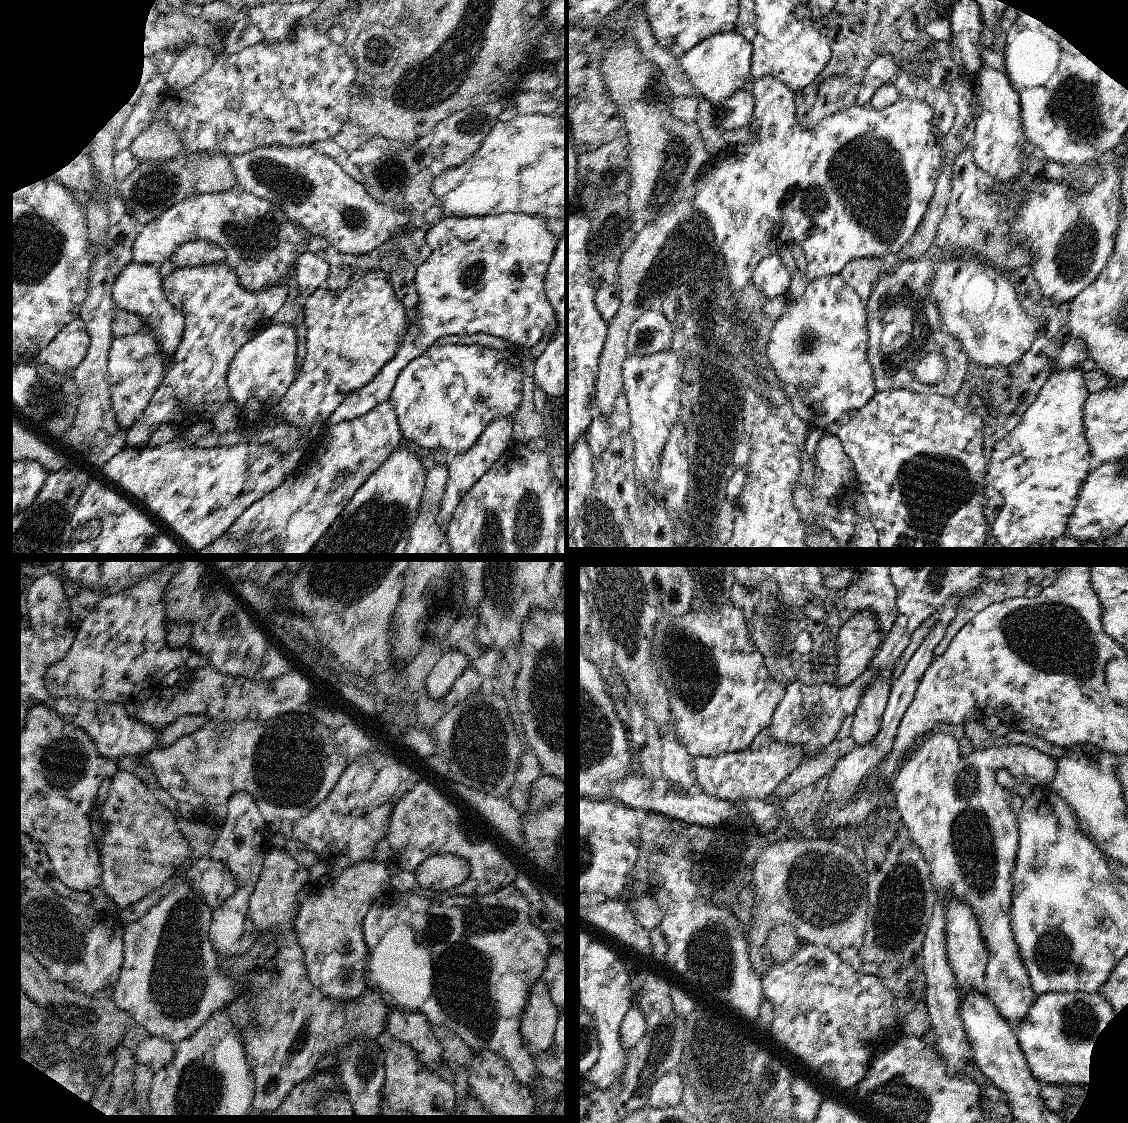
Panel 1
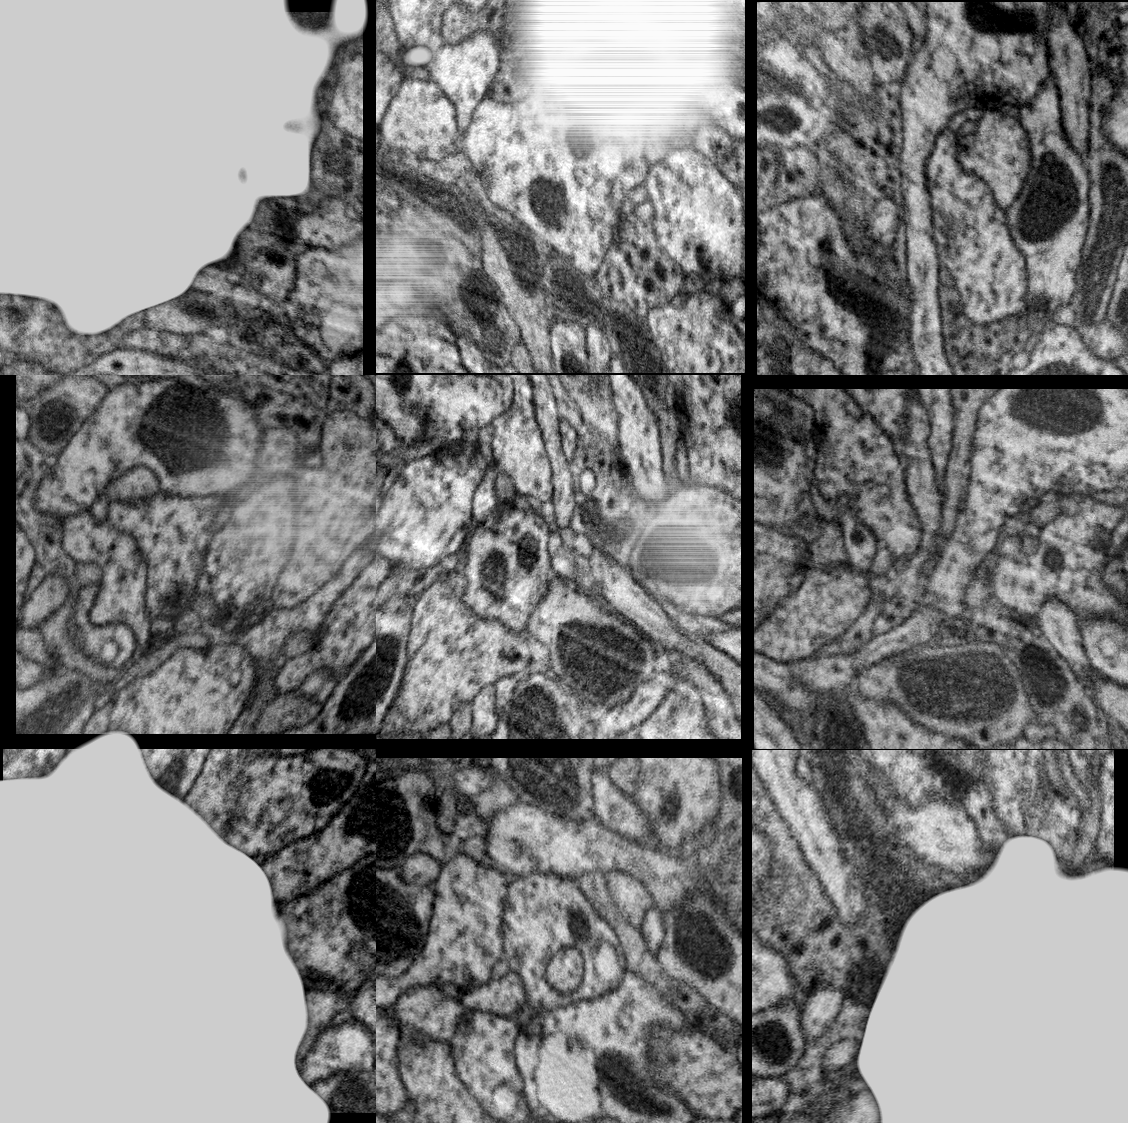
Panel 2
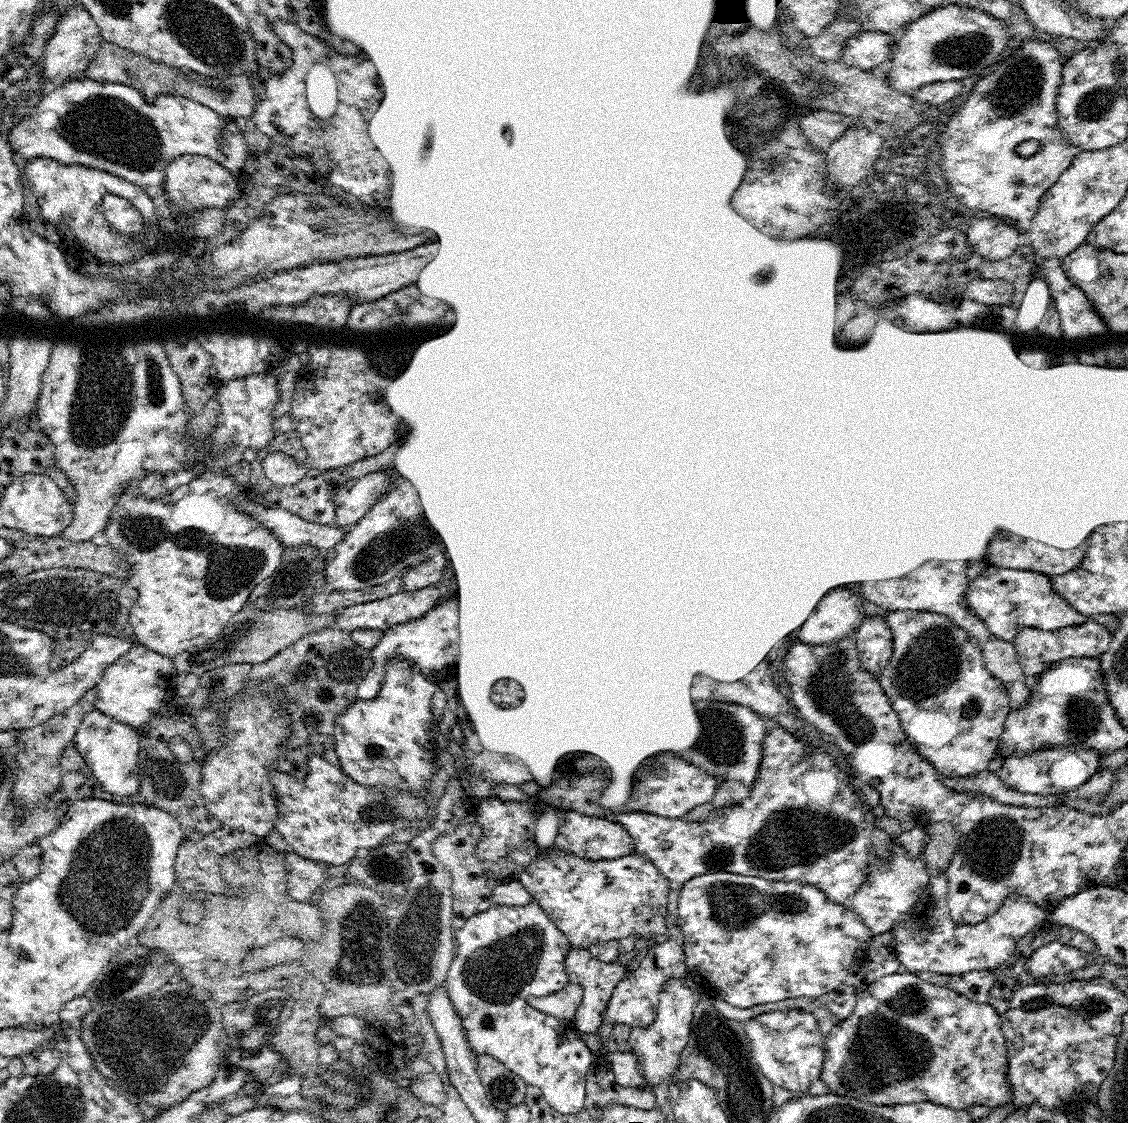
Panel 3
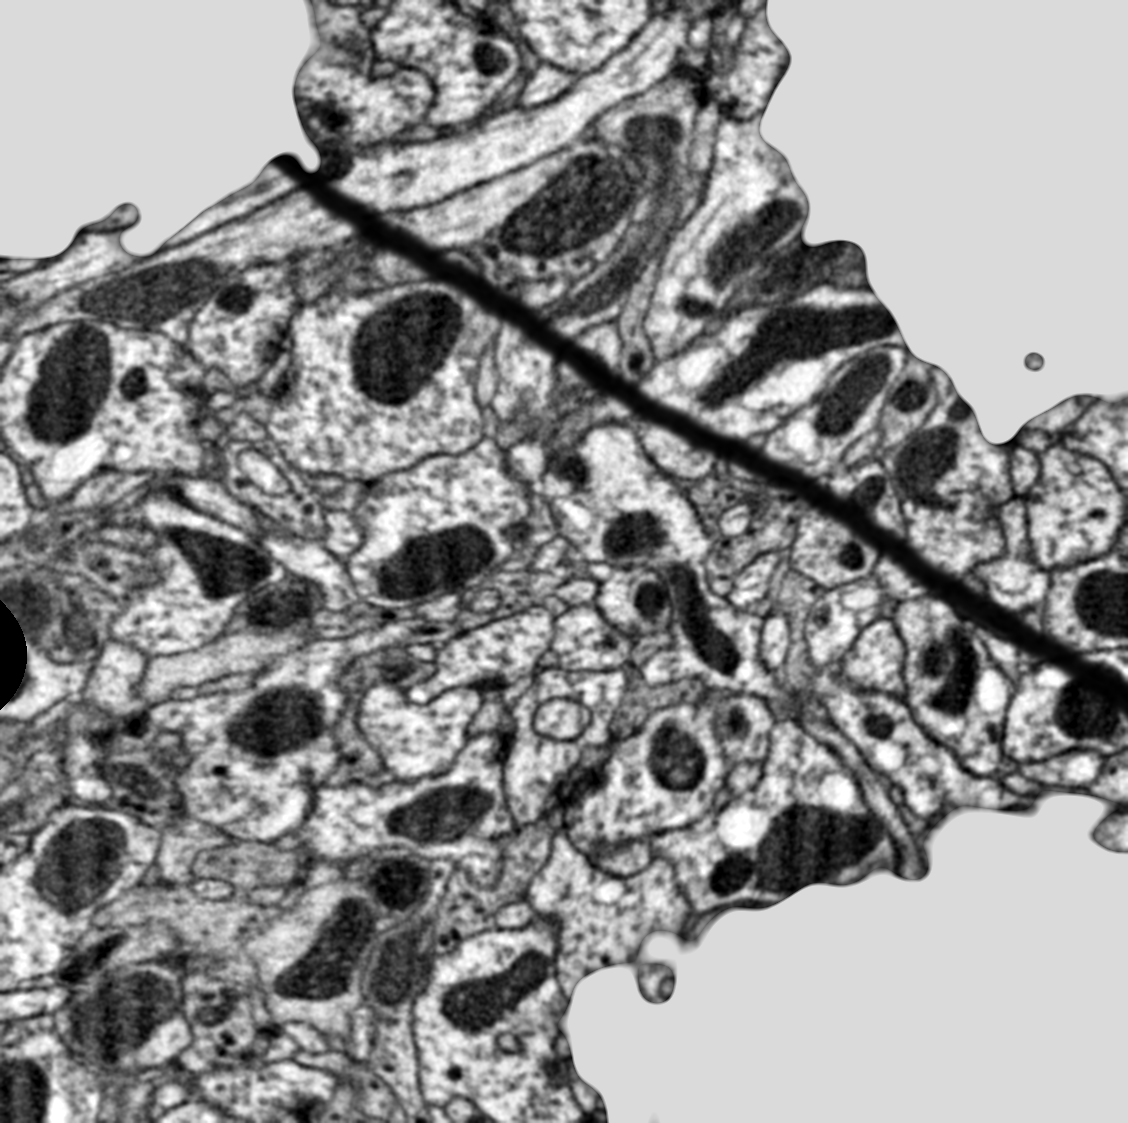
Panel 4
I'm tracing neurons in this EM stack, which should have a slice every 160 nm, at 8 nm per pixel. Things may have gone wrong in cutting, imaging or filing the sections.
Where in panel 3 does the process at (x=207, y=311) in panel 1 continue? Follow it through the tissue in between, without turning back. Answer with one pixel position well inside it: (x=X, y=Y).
(x=598, y=981)

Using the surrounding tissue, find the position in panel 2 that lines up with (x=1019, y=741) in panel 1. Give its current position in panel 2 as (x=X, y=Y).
(x=1083, y=511)

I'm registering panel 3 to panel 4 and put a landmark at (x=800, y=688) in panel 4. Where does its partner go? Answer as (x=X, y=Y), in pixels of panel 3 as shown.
(x=788, y=700)

